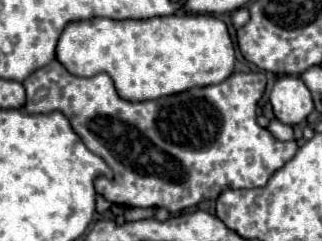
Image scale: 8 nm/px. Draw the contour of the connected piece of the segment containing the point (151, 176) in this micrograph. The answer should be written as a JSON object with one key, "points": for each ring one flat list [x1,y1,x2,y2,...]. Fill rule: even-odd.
{"points":[[53,60,27,76,23,86,27,90,25,112,61,112,85,146,109,164,115,178,99,178,95,188,119,206,157,206,175,214,199,202,217,200,225,188,261,188,297,152,295,140,275,140,267,128,257,124,257,104,267,88,263,72,237,72,221,84,159,100,129,102,119,98,107,74,79,78]]}

